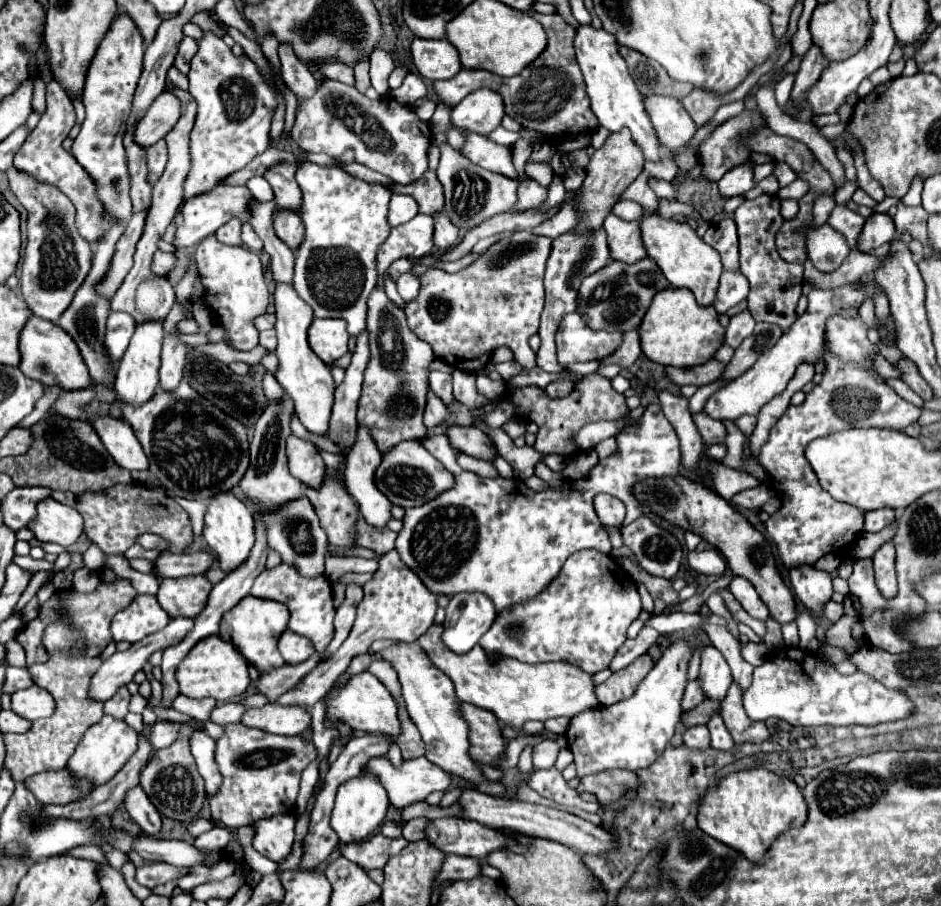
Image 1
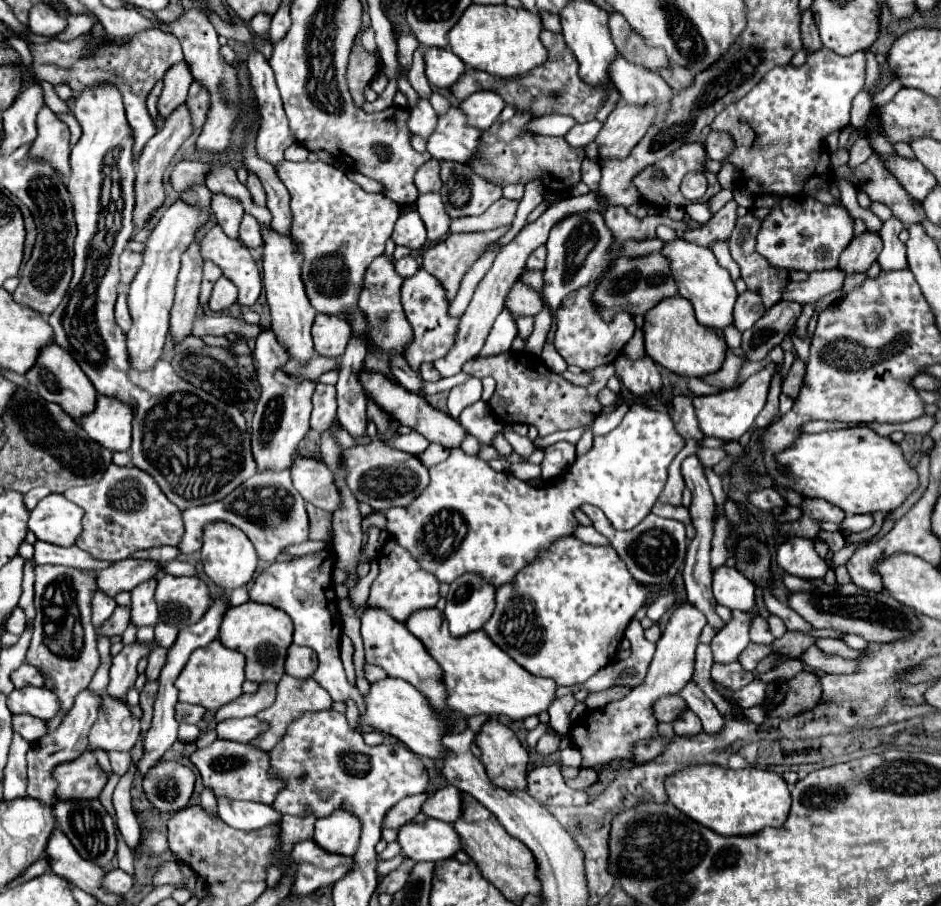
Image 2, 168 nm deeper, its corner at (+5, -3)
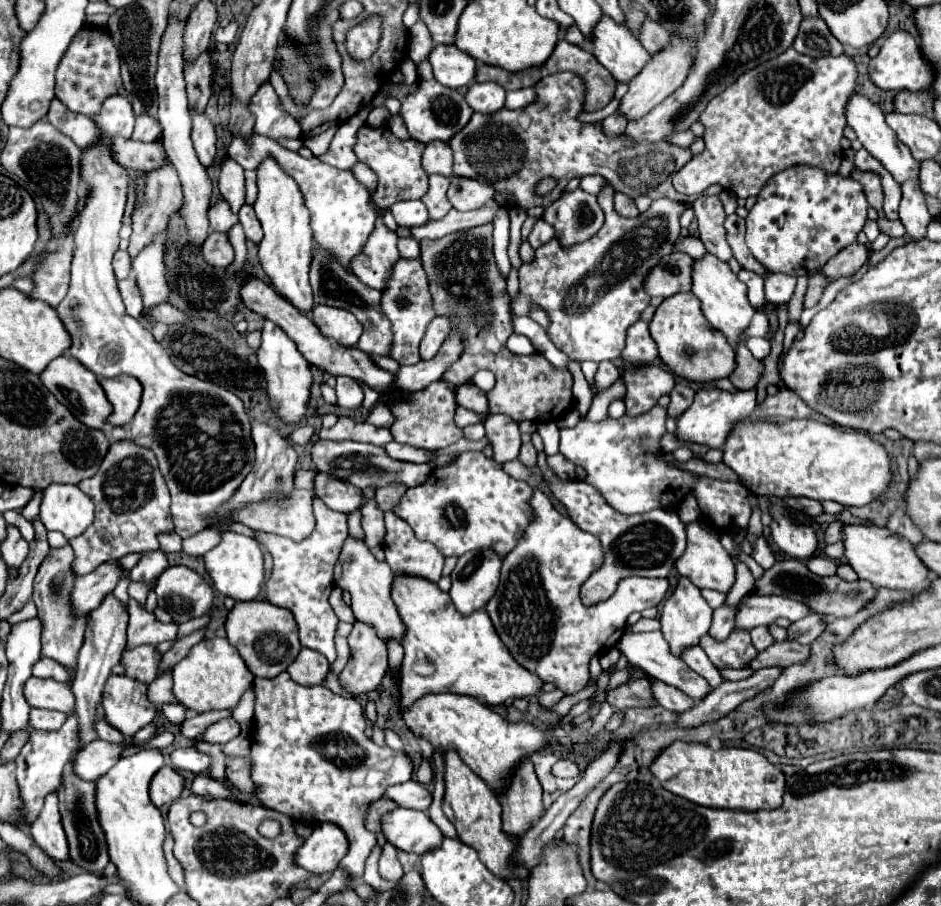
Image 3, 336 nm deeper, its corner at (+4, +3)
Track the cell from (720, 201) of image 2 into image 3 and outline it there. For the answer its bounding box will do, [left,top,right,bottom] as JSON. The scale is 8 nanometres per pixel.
[693,196,733,262]

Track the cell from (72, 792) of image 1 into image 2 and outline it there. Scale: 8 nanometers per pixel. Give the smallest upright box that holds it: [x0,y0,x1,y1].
[54,752,108,798]

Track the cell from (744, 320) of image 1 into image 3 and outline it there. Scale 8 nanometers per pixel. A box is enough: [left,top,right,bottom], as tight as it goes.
[739,270,767,310]

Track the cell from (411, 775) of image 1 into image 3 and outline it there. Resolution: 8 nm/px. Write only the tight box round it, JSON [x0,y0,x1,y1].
[251,672,413,880]

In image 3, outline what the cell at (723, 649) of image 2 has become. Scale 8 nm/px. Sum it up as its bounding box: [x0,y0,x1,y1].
[735,594,807,630]

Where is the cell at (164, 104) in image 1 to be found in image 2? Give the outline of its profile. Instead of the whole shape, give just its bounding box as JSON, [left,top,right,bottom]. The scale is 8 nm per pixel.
[158,60,192,116]

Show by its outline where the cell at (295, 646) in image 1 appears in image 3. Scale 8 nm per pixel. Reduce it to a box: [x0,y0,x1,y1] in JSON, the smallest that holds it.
[287,648,329,686]

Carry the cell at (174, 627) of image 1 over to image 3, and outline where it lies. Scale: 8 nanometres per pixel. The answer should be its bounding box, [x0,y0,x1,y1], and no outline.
[15,712,81,820]

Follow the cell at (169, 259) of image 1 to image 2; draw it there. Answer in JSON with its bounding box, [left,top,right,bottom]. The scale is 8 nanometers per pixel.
[120,250,140,286]

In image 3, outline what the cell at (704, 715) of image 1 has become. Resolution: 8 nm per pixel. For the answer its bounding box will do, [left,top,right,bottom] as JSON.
[607,678,657,710]

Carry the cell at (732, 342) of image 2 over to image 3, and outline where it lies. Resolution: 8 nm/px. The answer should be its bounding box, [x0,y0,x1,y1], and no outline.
[743,312,769,338]

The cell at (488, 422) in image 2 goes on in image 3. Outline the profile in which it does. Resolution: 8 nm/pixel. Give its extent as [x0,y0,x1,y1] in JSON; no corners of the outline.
[455,384,489,416]

